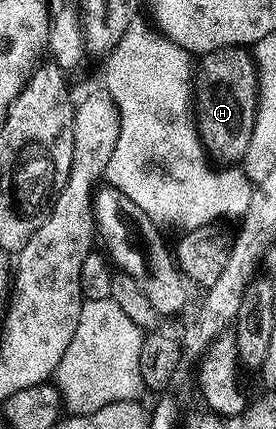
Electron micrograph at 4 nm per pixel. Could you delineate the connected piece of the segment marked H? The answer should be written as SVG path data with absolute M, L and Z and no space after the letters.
M223 47L199 56L194 67L194 118L200 143L213 164L236 165L250 145L250 133L256 120L256 65L251 54L242 47Z

